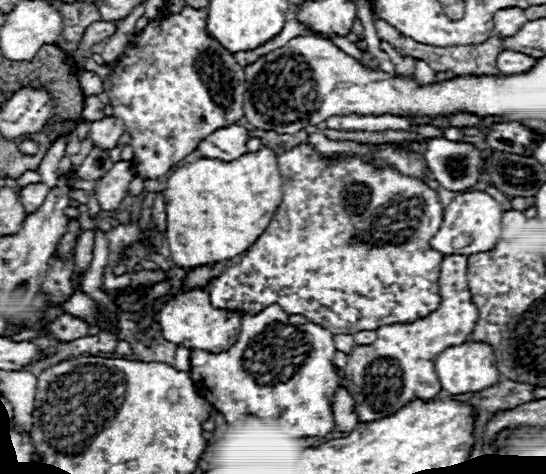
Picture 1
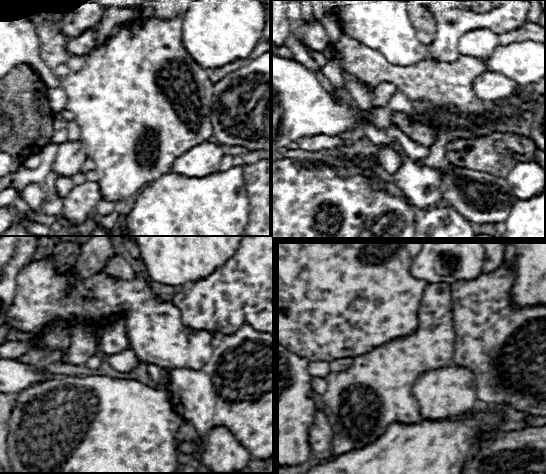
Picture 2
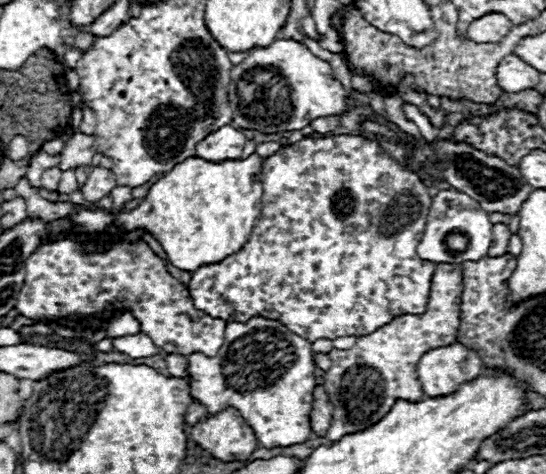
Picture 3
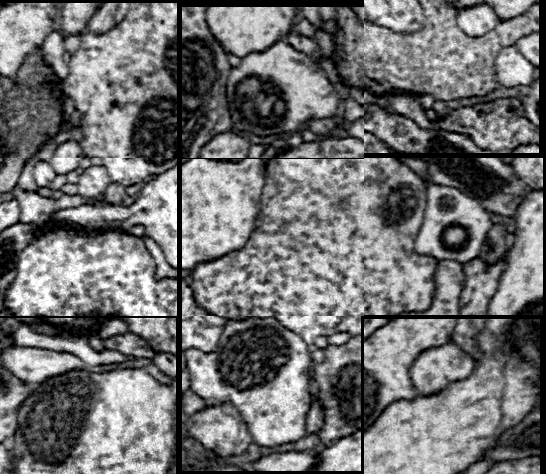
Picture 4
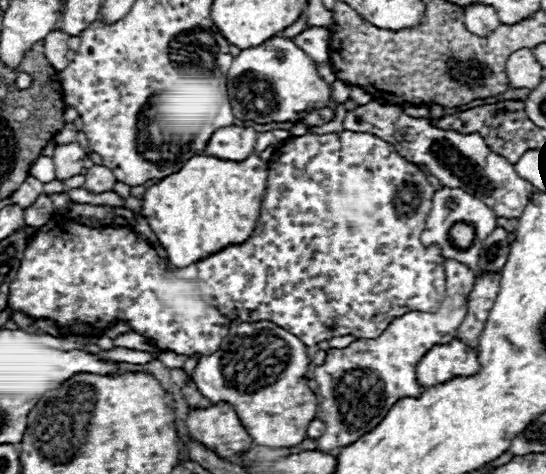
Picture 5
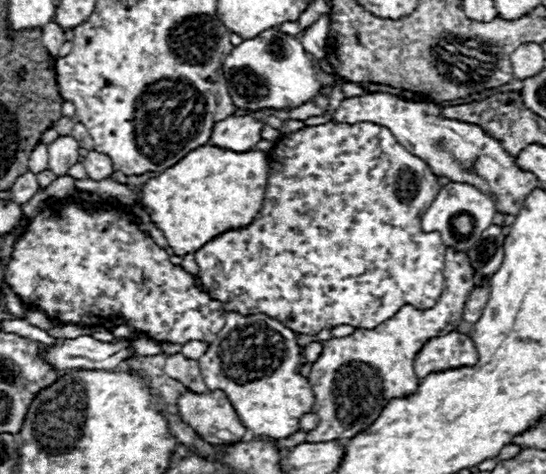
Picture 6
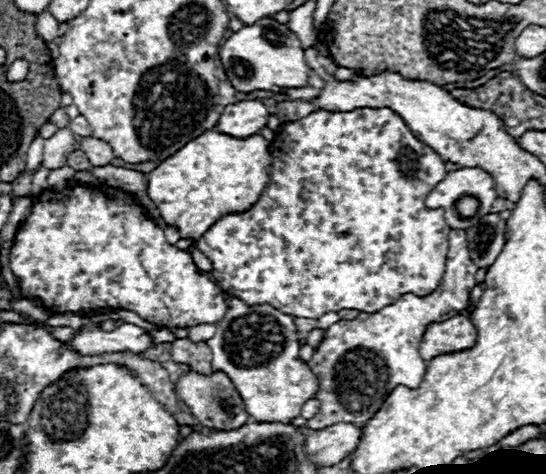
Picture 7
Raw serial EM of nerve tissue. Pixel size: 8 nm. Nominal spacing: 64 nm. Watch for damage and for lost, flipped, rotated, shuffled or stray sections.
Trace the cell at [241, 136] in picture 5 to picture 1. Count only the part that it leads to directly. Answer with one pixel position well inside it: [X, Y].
[228, 145]

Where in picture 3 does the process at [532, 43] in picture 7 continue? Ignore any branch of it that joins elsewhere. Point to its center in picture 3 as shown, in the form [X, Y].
[514, 75]

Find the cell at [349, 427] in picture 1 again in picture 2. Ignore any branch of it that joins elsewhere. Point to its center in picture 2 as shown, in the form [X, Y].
[322, 435]

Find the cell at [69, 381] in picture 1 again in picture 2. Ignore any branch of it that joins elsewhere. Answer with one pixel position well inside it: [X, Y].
[87, 453]

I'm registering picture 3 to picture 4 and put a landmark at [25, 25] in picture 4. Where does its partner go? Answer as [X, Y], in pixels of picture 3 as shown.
[30, 23]

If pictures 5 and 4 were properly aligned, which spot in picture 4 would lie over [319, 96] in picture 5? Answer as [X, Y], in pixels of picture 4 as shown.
[318, 102]

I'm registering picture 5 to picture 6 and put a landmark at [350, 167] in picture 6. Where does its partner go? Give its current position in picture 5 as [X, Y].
[351, 174]

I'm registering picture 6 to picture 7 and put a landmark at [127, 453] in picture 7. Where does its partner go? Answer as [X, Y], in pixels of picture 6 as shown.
[122, 464]

